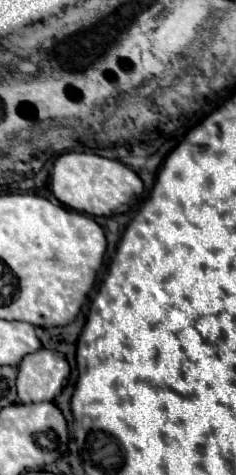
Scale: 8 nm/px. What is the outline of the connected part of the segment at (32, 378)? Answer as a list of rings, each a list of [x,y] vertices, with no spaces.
[[[37,350],[25,356],[17,374],[17,396],[21,404],[53,400],[63,380],[69,376],[69,364],[63,354],[53,350]]]

